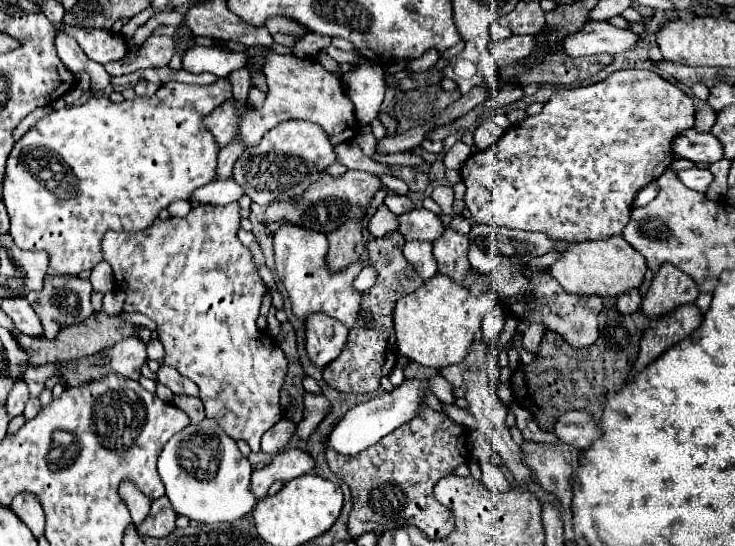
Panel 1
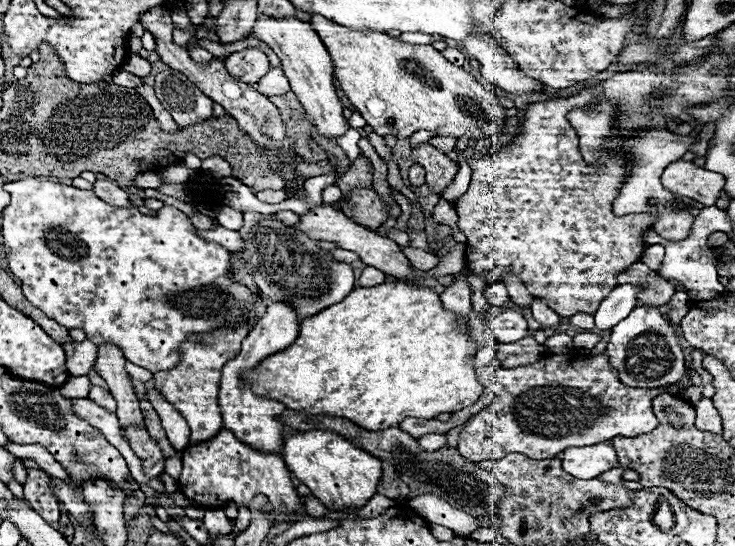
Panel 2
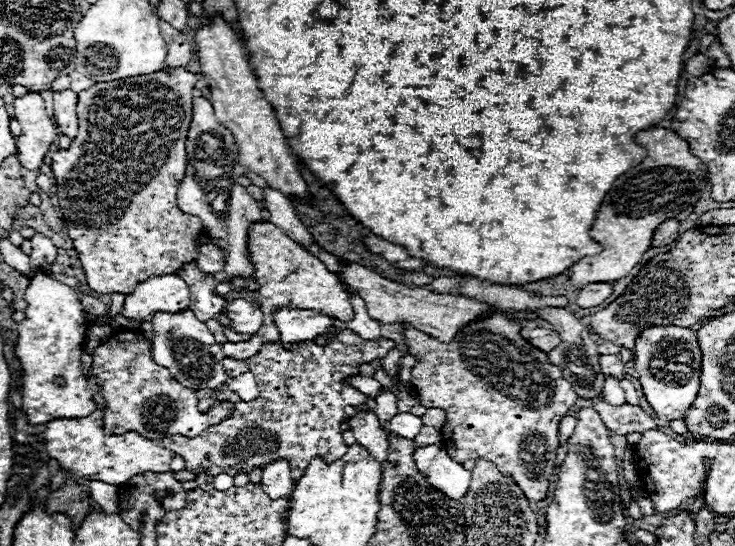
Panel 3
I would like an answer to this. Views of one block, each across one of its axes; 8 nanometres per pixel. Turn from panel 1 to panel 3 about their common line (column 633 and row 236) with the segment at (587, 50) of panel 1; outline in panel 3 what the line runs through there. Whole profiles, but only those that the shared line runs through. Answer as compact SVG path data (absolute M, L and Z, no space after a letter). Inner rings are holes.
M36 232L30 240L32 240L32 254L30 254L32 266L40 272L50 270L50 264L56 258L56 246L52 244L52 240L48 236L44 236L40 232Z

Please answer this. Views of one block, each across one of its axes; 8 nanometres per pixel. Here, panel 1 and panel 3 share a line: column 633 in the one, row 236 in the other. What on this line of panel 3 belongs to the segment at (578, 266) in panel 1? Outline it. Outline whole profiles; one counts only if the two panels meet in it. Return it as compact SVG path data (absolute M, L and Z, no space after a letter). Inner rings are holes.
M260 220L250 224L248 228L248 260L254 266L254 278L260 284L260 308L264 312L264 328L256 332L252 340L226 342L222 344L224 354L234 360L246 360L254 356L264 342L282 342L276 326L272 322L272 312L280 306L314 306L314 310L322 310L330 316L354 316L350 300L338 282L338 276L328 272L326 266L306 252L298 242L294 242L284 230L276 228L276 224L268 220Z

